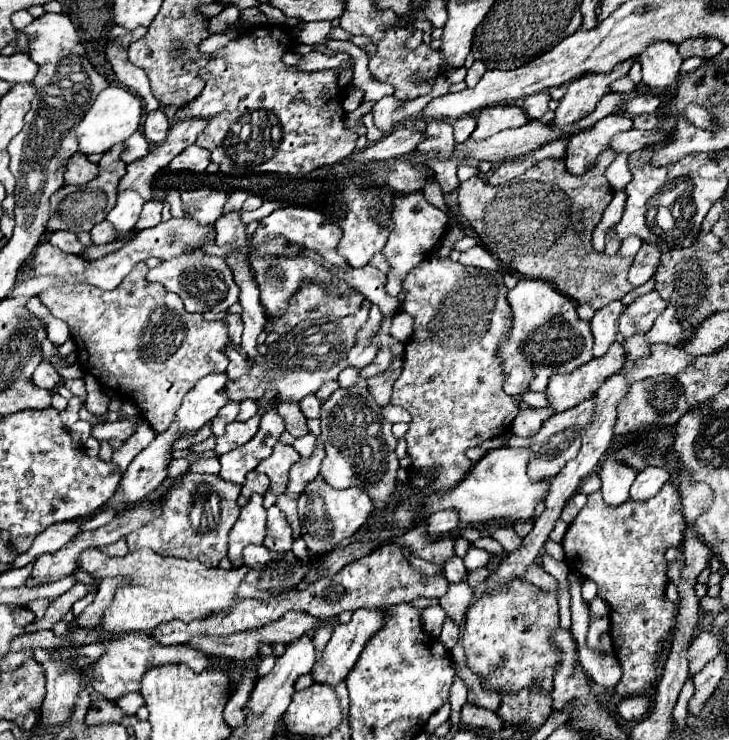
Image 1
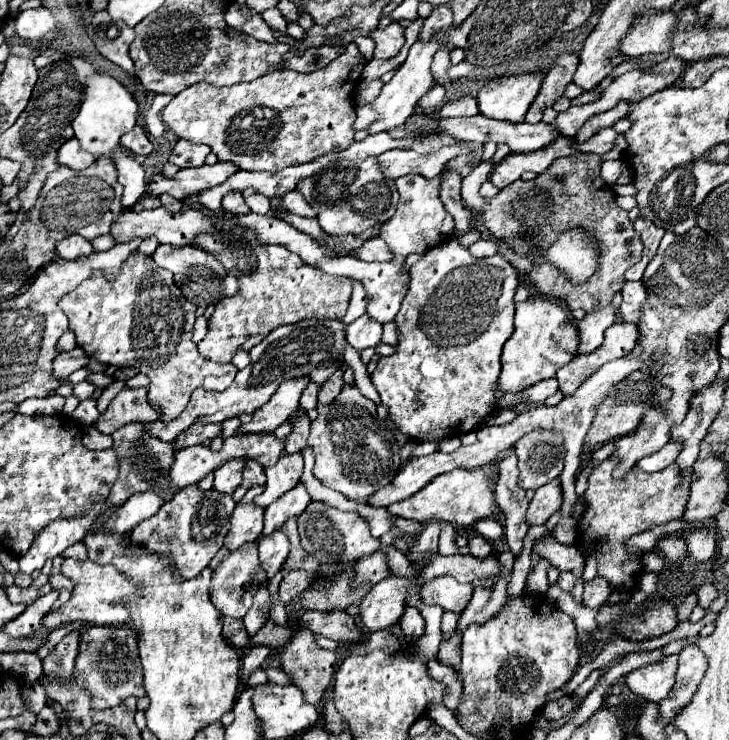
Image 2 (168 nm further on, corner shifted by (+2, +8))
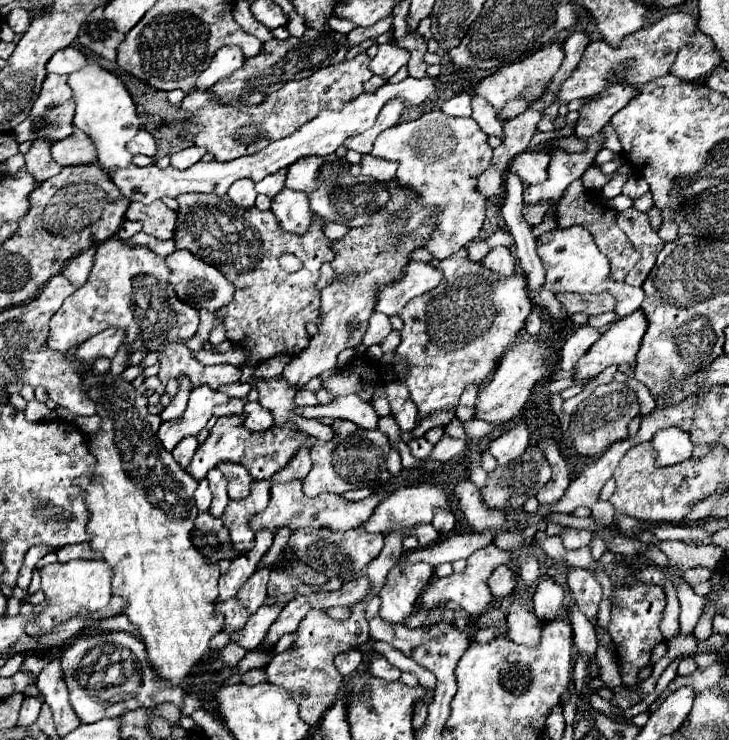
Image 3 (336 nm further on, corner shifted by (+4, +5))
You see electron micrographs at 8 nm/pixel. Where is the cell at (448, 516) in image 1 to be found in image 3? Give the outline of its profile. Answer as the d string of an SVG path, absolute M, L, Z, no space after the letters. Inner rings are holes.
M399 563L389 571L385 587L379 591L379 617L387 623L403 623L413 611L423 587L429 583L433 567L429 563Z

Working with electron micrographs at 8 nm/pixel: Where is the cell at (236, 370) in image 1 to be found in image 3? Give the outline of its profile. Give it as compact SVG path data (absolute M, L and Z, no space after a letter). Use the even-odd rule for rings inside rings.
M181 195L177 197L179 211L177 211L177 229L175 229L175 247L177 249L187 249L193 255L201 257L201 261L211 263L217 267L233 285L235 285L235 295L233 301L217 313L225 327L225 337L231 345L241 347L247 353L247 361L241 367L253 367L261 359L267 359L275 353L281 351L301 351L309 343L309 333L307 333L307 323L317 325L317 315L319 315L319 289L317 279L319 279L319 267L325 261L333 259L333 251L329 247L329 239L323 235L321 223L323 219L313 215L311 227L303 235L287 233L279 227L277 219L273 217L271 211L259 211L255 207L249 209L239 209L229 203L229 197L215 197L215 195ZM283 253L295 255L303 267L295 273L287 273L279 259Z

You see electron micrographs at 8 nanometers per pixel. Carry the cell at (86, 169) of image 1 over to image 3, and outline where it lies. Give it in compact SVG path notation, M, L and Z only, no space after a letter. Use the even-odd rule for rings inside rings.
M77 129L73 131L73 135L55 141L51 147L51 155L59 165L83 165L97 159L93 143L89 143L87 135Z

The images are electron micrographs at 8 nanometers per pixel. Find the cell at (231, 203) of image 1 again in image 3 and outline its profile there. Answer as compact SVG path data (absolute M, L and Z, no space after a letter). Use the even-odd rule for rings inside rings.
M285 169L255 183L255 189L257 189L257 193L263 193L267 197L275 197L283 189L283 183L285 183Z

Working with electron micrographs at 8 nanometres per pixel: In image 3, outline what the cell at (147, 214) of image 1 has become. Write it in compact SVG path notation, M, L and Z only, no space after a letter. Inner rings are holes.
M153 201L151 205L131 203L125 217L143 223L143 231L157 239L171 239L175 233L175 211L167 209L163 201Z

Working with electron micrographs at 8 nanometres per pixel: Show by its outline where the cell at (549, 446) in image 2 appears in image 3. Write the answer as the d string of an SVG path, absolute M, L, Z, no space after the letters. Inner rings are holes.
M535 445L535 447L527 447L525 453L509 467L497 467L495 471L491 471L489 481L487 481L487 489L481 489L483 499L487 501L489 507L499 507L499 509L507 509L507 507L523 507L523 503L529 497L535 497L537 491L551 479L551 467L545 459L545 453Z

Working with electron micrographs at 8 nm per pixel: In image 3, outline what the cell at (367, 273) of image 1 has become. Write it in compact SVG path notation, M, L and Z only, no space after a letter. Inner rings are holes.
M409 261L397 281L379 287L375 311L385 313L387 317L397 315L413 297L437 287L439 281L441 273L435 267L423 261Z

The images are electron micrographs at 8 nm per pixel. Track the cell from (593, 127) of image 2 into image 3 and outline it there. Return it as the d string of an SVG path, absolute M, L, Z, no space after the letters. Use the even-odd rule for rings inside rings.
M613 85L607 87L601 95L603 97L593 99L579 109L581 115L575 127L577 137L589 139L599 133L611 121L611 117L621 111L625 103L629 103L629 97L633 97L633 85Z

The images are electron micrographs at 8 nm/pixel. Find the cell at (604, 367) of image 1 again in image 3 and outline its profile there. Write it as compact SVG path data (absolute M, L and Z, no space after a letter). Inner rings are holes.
M635 311L629 317L617 319L601 339L577 361L573 379L593 379L609 365L635 363L643 333L645 333L645 315Z

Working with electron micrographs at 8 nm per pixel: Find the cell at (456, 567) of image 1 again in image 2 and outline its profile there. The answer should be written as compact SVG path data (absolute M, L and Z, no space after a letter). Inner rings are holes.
M443 524L443 532L439 538L439 554L457 554L459 548L455 546L455 528L451 524Z

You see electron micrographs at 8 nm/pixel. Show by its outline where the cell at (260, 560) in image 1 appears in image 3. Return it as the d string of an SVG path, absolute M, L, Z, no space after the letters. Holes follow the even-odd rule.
M227 599L227 601L217 601L215 603L217 613L225 615L225 631L239 631L245 621L249 619L249 609L239 603L239 599Z

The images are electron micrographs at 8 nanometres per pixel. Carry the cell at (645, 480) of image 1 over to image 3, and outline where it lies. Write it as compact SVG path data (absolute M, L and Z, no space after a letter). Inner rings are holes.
M667 427L657 431L651 443L653 443L653 449L657 451L657 457L655 457L657 467L681 463L689 459L693 453L693 443L689 439L689 433L679 427Z

